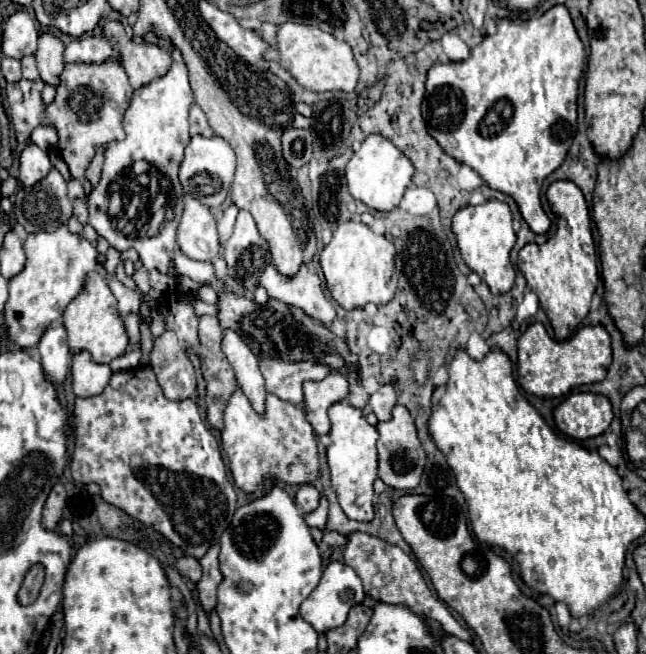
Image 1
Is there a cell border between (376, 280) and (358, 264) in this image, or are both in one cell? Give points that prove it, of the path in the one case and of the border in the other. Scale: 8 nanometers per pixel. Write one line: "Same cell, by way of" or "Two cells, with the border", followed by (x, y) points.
Same cell, by way of (366, 273)

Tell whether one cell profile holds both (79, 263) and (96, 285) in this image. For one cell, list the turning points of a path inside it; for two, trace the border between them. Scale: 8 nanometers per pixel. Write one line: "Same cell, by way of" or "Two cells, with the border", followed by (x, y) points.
Two cells, with the border (73, 300), (79, 296), (79, 293), (82, 293), (86, 285), (87, 275), (90, 272), (99, 272), (107, 280), (112, 292), (118, 299), (118, 303)

